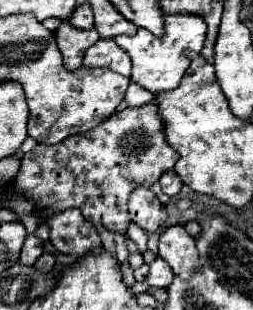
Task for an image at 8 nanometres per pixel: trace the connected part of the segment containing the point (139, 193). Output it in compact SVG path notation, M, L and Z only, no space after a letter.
M136 188L132 192L132 198L128 200L128 208L132 222L136 222L148 234L166 226L168 212L150 188Z

